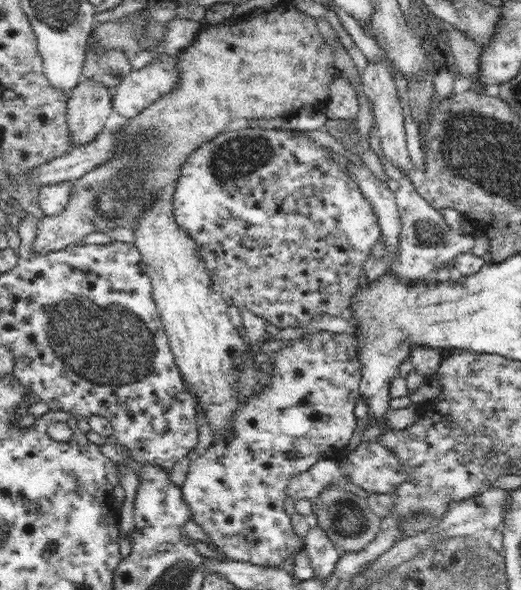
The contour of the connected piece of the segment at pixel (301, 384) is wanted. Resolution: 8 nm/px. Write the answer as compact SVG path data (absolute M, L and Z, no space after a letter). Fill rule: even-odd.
M322 330L321 332L313 333L308 343L288 345L282 347L280 350L271 352L268 356L265 368L269 370L269 374L271 375L269 386L265 386L265 388L261 390L261 394L255 394L253 398L247 398L247 400L237 404L237 408L233 410L233 414L231 414L229 418L229 428L223 430L223 432L215 431L211 446L205 448L199 456L192 459L187 480L185 480L182 488L185 500L189 503L191 509L193 509L193 519L195 519L195 523L200 525L202 529L208 533L210 540L214 543L215 548L219 550L219 552L225 553L229 560L244 560L245 562L251 562L253 564L279 567L279 564L283 562L283 556L287 556L289 550L300 551L303 548L299 538L293 533L289 516L287 516L282 509L284 506L283 502L286 499L287 484L294 475L311 469L321 460L338 460L340 458L343 448L348 445L351 436L353 436L353 431L357 426L355 406L357 406L357 400L362 398L360 391L362 374L359 368L359 361L357 361L357 347L355 347L355 336L353 332L337 332L334 334L330 330ZM293 451L298 451L303 456L298 460L291 460L288 458L288 453Z

